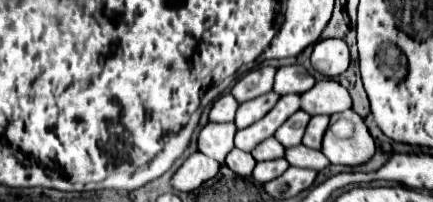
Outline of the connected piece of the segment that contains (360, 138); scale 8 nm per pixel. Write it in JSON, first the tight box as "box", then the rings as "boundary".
{"box":[322,109,376,167],"boundary":[[[352,109],[344,111],[342,115],[348,115],[348,119],[354,121],[356,125],[354,135],[350,139],[338,139],[330,131],[326,131],[322,139],[322,153],[334,165],[350,165],[350,167],[362,165],[374,155],[374,149],[376,149],[374,139],[368,133],[362,117],[358,117]]]}

